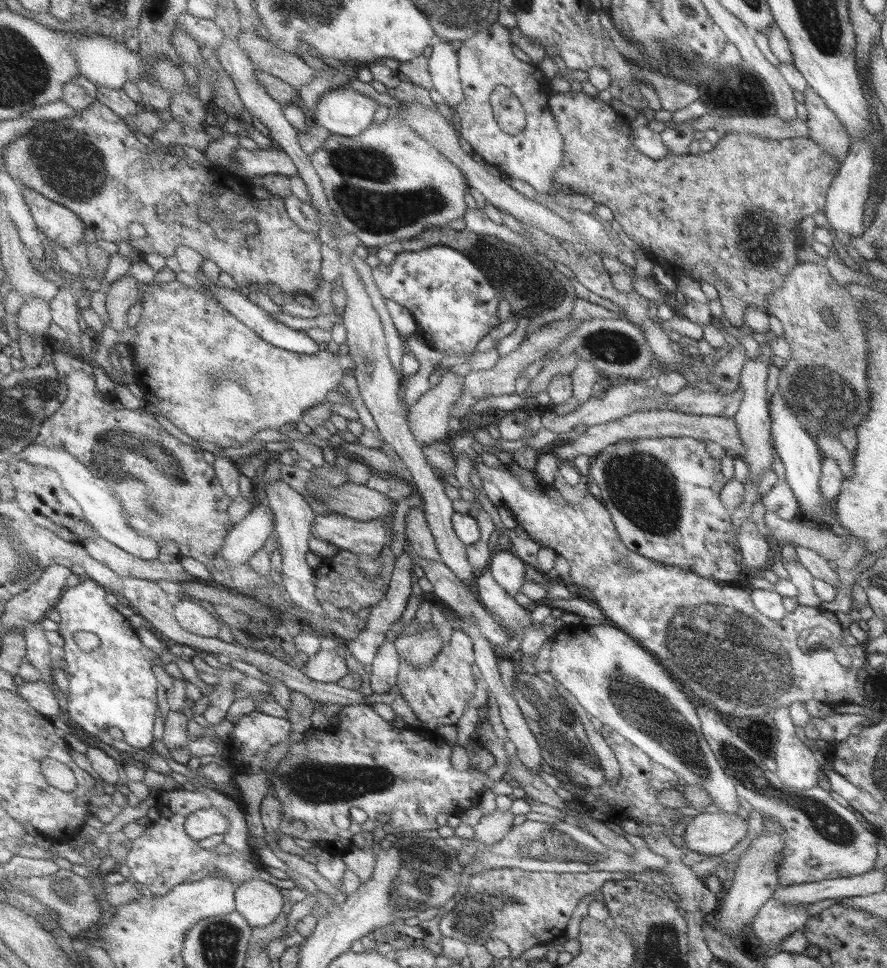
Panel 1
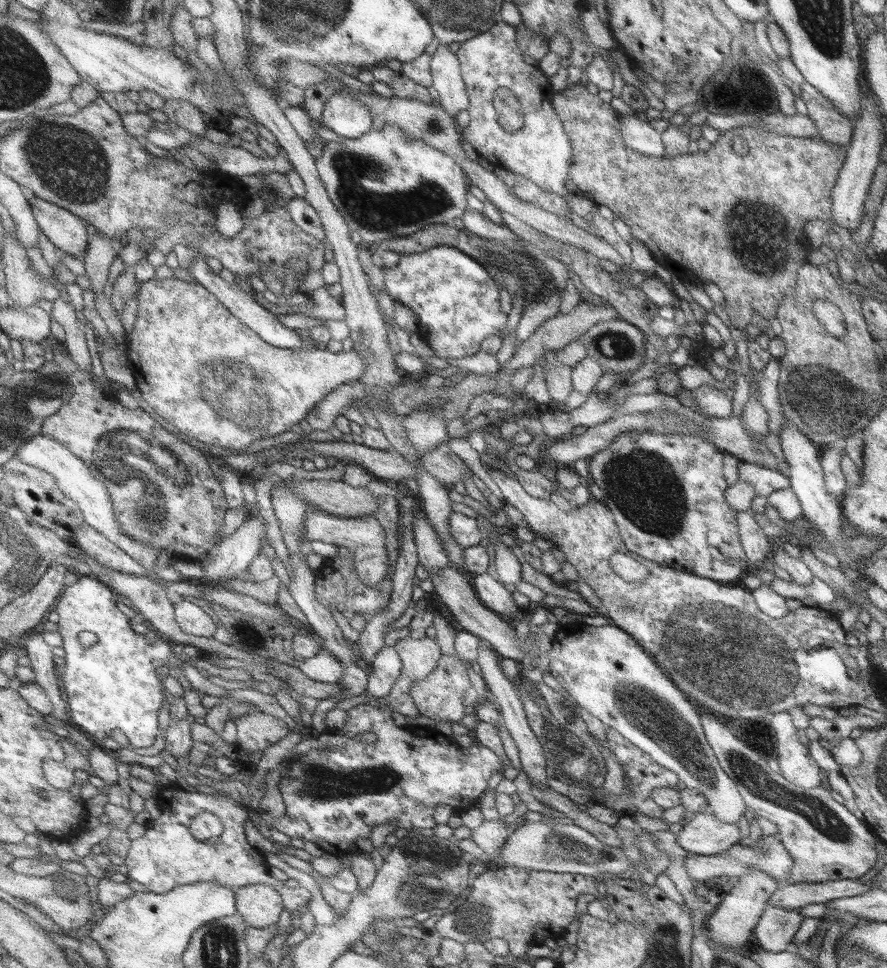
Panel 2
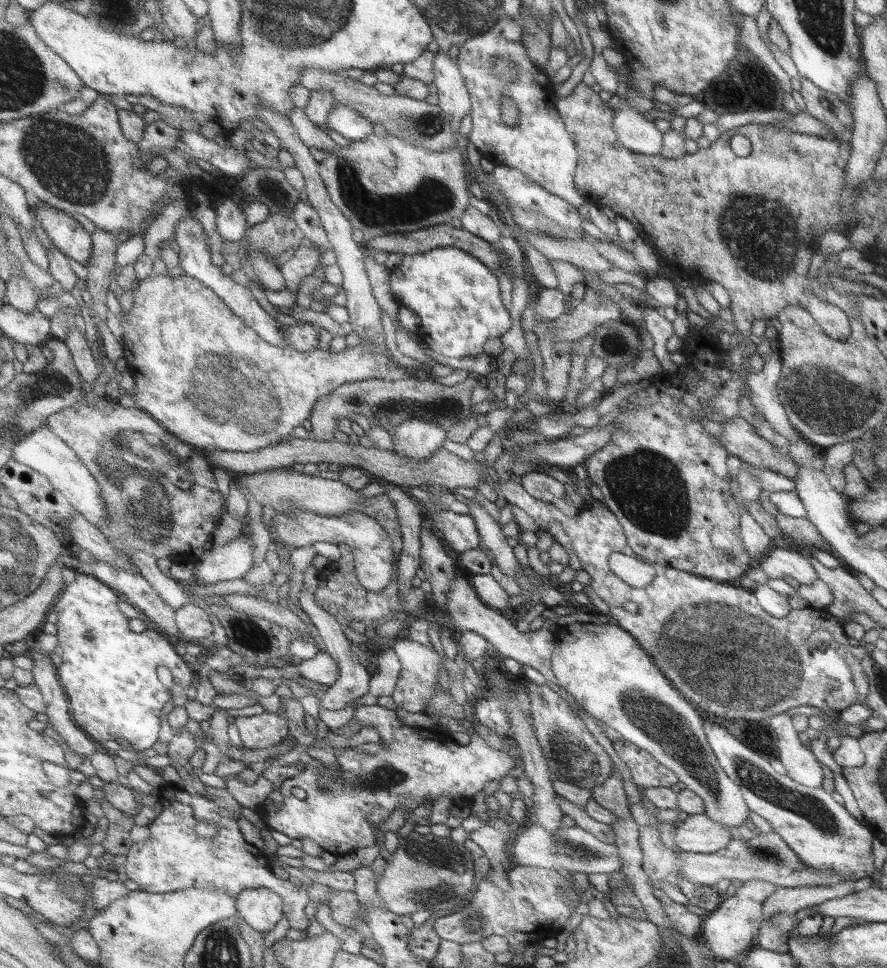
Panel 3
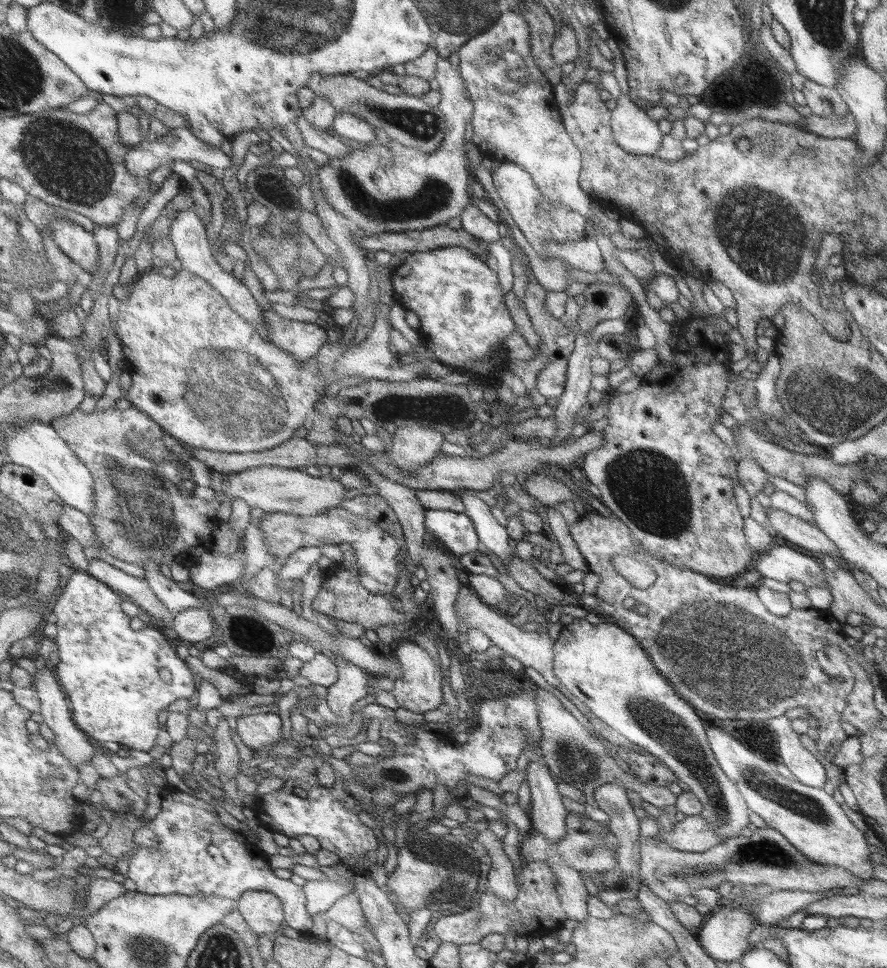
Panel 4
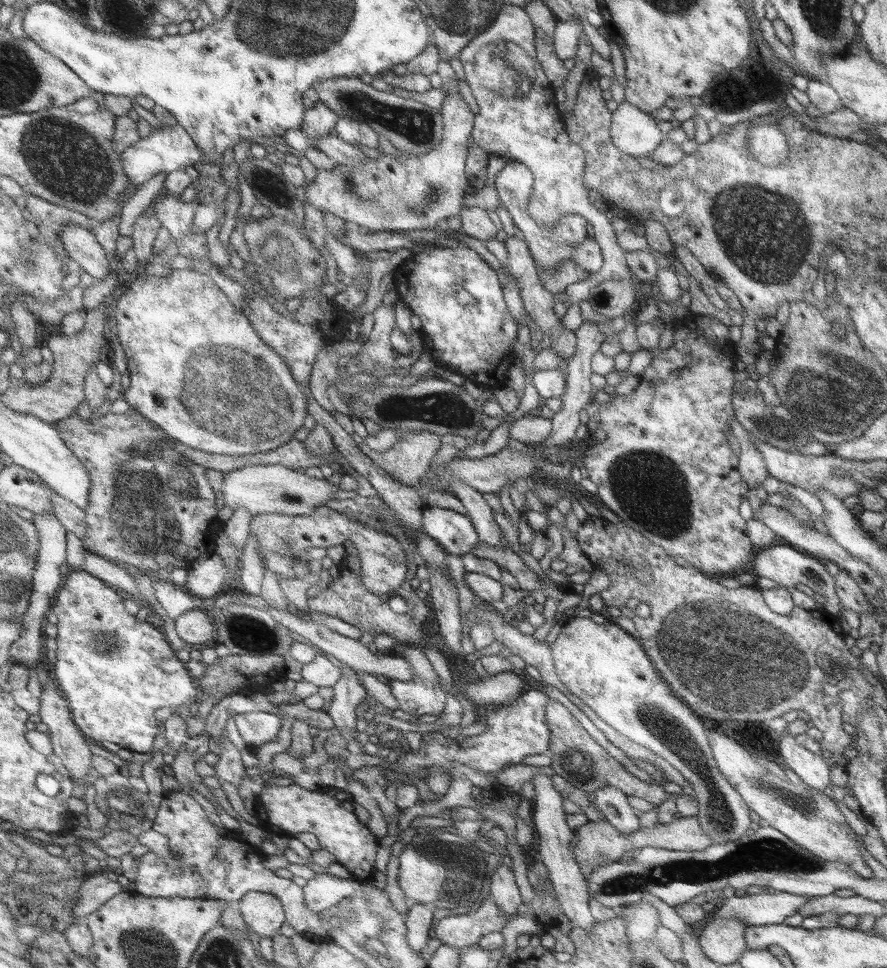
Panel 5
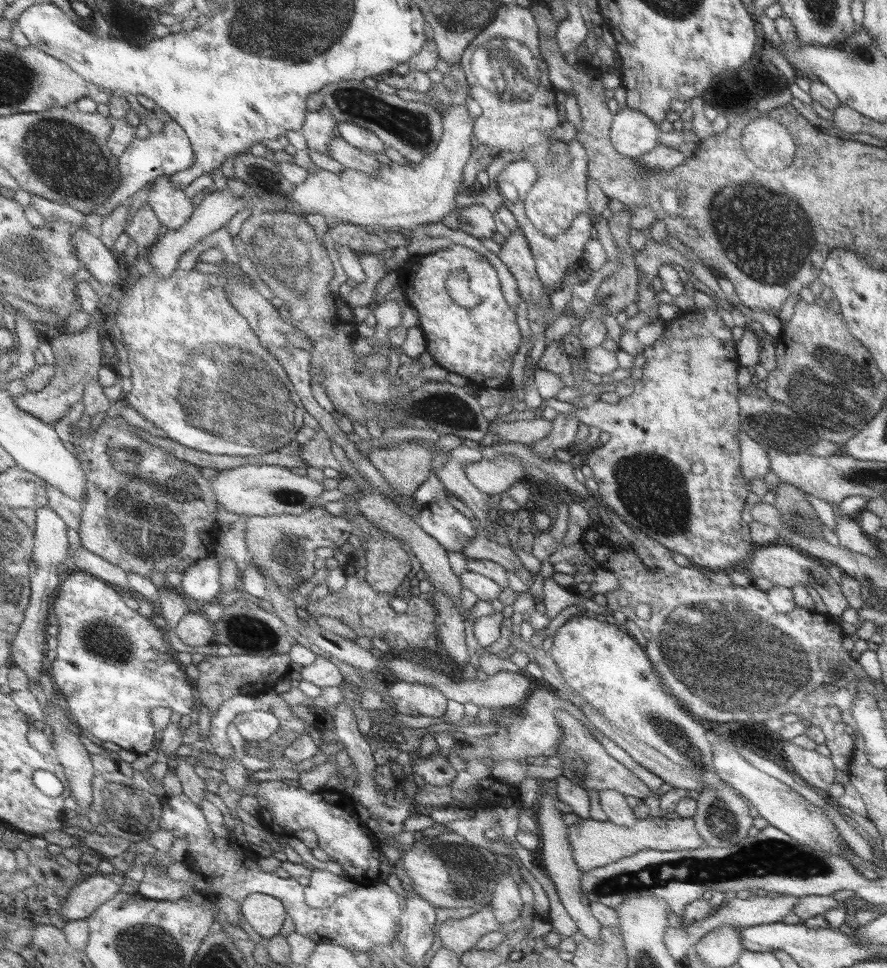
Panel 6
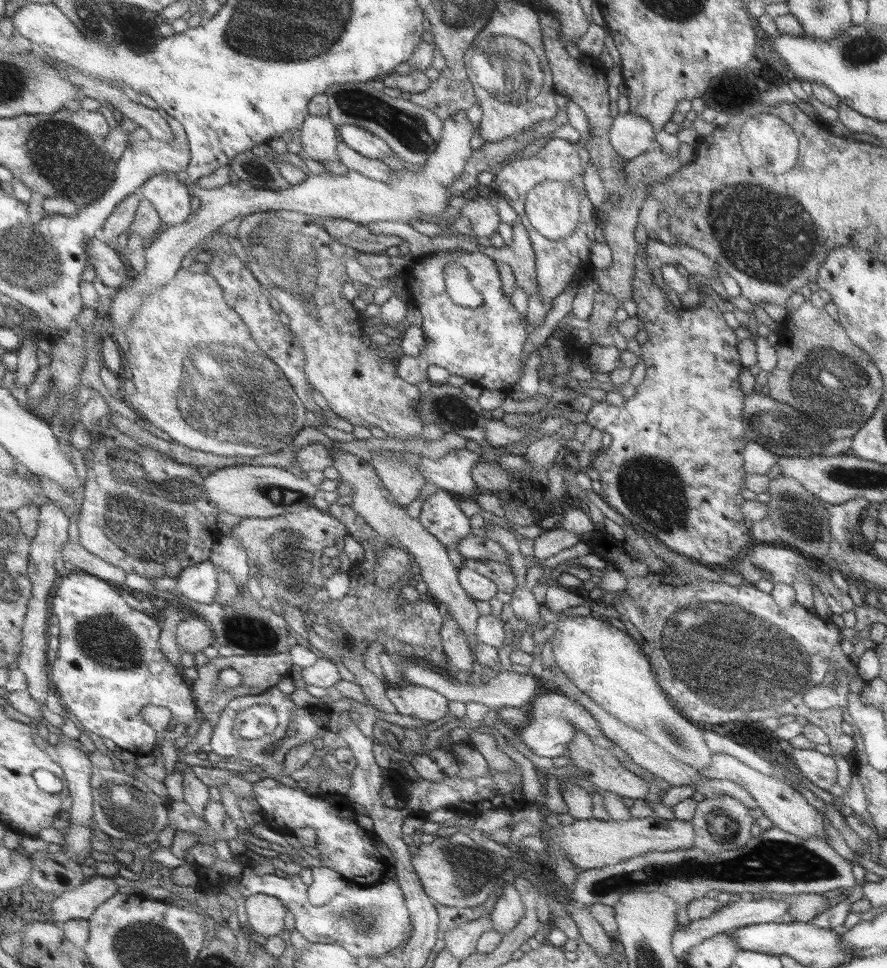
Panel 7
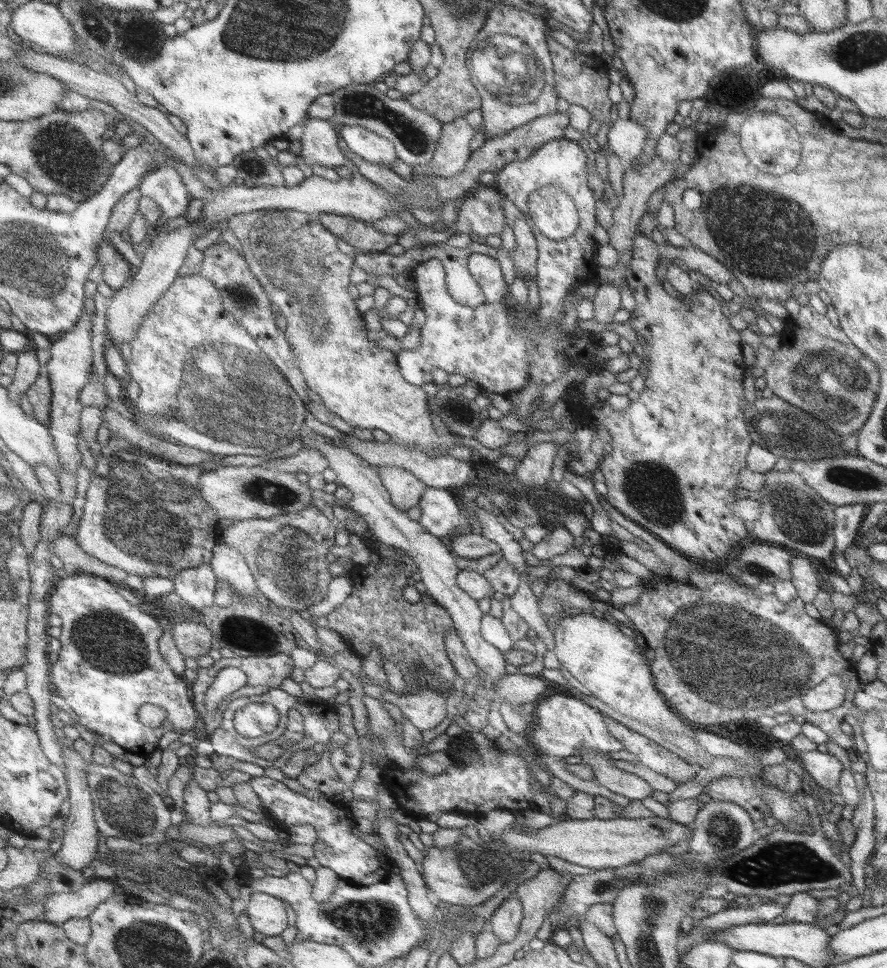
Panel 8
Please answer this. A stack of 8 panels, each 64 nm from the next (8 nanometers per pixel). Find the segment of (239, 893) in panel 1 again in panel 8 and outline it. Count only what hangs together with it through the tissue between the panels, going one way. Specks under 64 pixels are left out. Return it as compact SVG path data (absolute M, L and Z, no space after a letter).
M254 892L246 908L246 915L255 931L279 936L287 926L287 903L269 894Z

